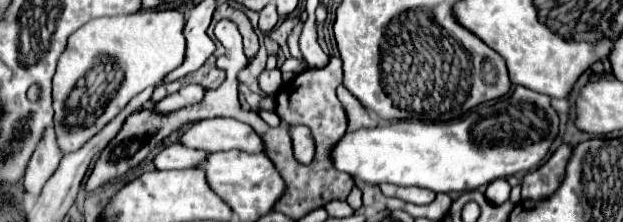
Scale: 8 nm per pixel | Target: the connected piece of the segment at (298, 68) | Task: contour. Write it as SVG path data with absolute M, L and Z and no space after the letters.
M293 57L286 59L283 65L280 68L281 72L292 72L295 75L303 72L308 68L307 63L305 61L297 60Z

